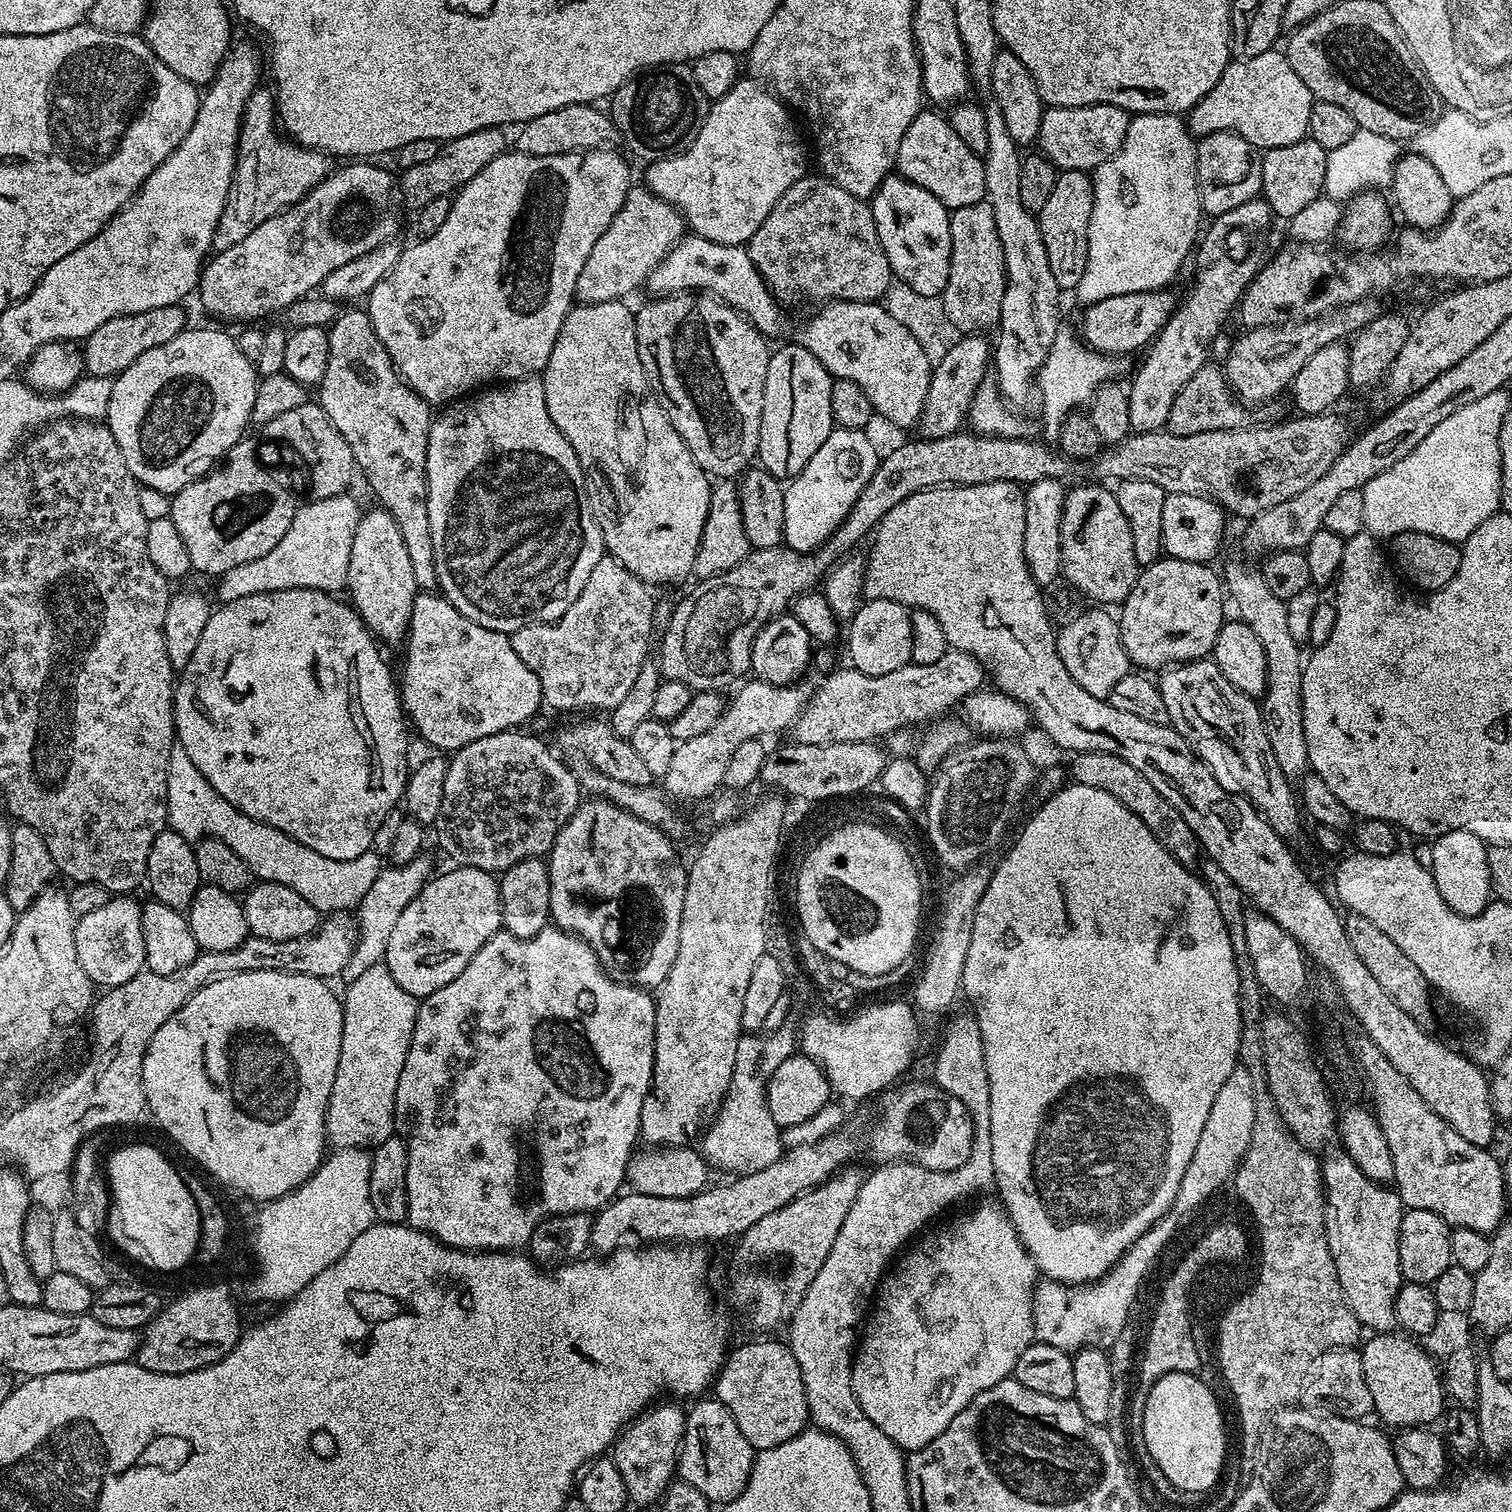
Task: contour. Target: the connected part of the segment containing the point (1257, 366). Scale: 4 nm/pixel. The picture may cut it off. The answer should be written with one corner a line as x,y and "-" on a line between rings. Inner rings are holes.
1364,297
1312,319
1243,331
1243,335
1231,346
1228,358
1224,362
1225,379
1229,387
1243,403
1272,399
1291,385
1293,378
1310,360
1311,355
1316,354
1325,345
1349,339
1368,325
1379,309
1375,300
1377,299

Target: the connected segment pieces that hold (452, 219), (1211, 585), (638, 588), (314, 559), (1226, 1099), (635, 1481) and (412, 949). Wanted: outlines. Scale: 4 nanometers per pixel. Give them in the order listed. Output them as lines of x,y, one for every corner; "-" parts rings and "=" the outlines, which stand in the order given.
597,146
587,149
585,152
567,152
566,154
550,154
549,156
527,156
515,150
504,151
498,158
494,158
494,162
490,162
482,170
478,170
478,174
474,174
474,178
470,178
470,182
466,182
463,188
455,193
452,205
450,206
450,214
446,217
446,222
442,222
439,230
437,230
433,236
417,239
417,244
412,244
409,248
405,247
400,253
394,270
390,270
390,274
386,274
386,278
382,278
382,282
378,282
378,286
374,286
374,290
368,293
366,297
366,311
372,323
372,329
378,334
382,346
386,346
386,350
392,359
392,364
396,367
396,371
400,373
401,378
405,380
429,406
437,406
436,404
440,404
439,406
447,406
451,404
453,400
458,400
475,393
485,386
492,386
497,382
526,380
543,373
545,366
550,362
550,350
554,350
554,342
562,330
562,322
568,317
568,311
574,306
578,274
582,274
582,266
586,266
586,258
590,258
590,250
594,250
594,242
598,242
598,238
602,238
602,230
606,230
606,226
610,226
610,222
614,222
614,214
618,214
618,210
622,210
628,189
633,183
632,176
628,173
627,162
624,161
618,153
611,152
610,149
611,147
608,146
=
1165,555
1163,558
1147,565
1147,567
1141,571
1140,577
1134,582
1134,590
1130,590
1130,594
1118,608
1122,646
1126,650
1129,661
1131,661
1137,669
1148,670
1144,668
1156,668
1155,670
1163,670
1169,666
1187,664
1189,660
1205,659
1205,657
1211,653
1214,642
1218,638
1218,630
1226,622
1226,615
1224,616
1224,600
1226,604
1226,592
1222,587
1222,580
1218,575
1217,569
1215,572
1214,569
1208,567
1212,566
1209,566
1207,563
1199,564
1198,562
1186,562
1185,560
1179,560
1173,556
=
605,558
594,566
594,570
590,570
590,578
586,578
582,594
574,598
562,618
548,624
527,624
511,633
514,654
518,654
518,658
522,658
522,662
526,662
526,666
530,666
540,679
540,694
549,709
557,708
560,712
576,712
579,708
610,710
626,698
630,686
634,686
642,666
649,659
648,647
654,644
654,599
648,592
651,592
649,585
630,574
626,566
=
352,494
309,499
308,504
301,503
294,514
294,522
290,522
290,530
267,554
262,558
254,558
254,562
242,562
242,566
234,566
234,570
226,570
215,581
217,601
220,604
238,602
238,598
250,598
250,594
266,594
274,590
290,590
291,588
317,588
319,592
339,593
345,587
350,566
350,546
354,546
354,530
358,526
362,515
362,508
356,505
=
1237,1066
1222,1082
1214,1106
1210,1106
1210,1118
1202,1126
1202,1138
1198,1138
1198,1150
1186,1166
1182,1186
1176,1195
1175,1214
1163,1216
1150,1230
1146,1230
1129,1246
1124,1257
1112,1269
1098,1280
1079,1286
1067,1286
1059,1282
1048,1282
1037,1287
1032,1293
1032,1322
1034,1332
1043,1343
1058,1346
1072,1354
1087,1346
1107,1349
1121,1339
1124,1327
1128,1324
1128,1315
1132,1312
1132,1303
1148,1276
1148,1267
1160,1256
1160,1251
1172,1240
1180,1220
1176,1215
1191,1217
1224,1183
1233,1179
1234,1173
1244,1159
1250,1146
1250,1134
1254,1134
1254,1086
1250,1070
=
664,1404
661,1408
652,1406
636,1417
616,1437
610,1449
610,1459
618,1466
618,1474
622,1474
622,1482
626,1482
629,1501
635,1504
655,1505
673,1483
678,1472
680,1441
684,1438
685,1413
679,1412
672,1404
=
456,866
451,870
441,876
433,875
424,885
414,902
402,910
394,930
390,930
388,943
382,948
383,963
394,974
394,982
406,994
417,998
442,990
446,982
454,982
466,970
466,962
502,928
497,877
477,868

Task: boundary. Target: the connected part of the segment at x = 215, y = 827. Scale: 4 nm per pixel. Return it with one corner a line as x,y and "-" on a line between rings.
176,743
170,750
166,794
168,795
168,828
171,831
182,834
182,838
193,842
199,842
210,836
226,842
226,846
230,846
230,850
234,850
234,854
238,854
238,858
242,858
242,862
250,866
252,875
257,881
269,880
275,884
290,886
290,890
298,890
298,894
302,894
302,898
306,898
306,902
310,902
310,906
317,908
321,914
348,914
359,908
362,898
366,898
366,890
374,886
374,878
378,878
380,873
382,861
375,851
364,852
353,860
326,858
323,854
310,850
310,846
302,846
302,842
282,834
282,830
242,814
234,806
230,806
230,802
226,802
226,798
222,798
222,794
218,794
218,790
214,790
210,782
206,782
206,778
202,778
202,770
198,770
198,766
190,762
190,754
186,754
186,750
180,743

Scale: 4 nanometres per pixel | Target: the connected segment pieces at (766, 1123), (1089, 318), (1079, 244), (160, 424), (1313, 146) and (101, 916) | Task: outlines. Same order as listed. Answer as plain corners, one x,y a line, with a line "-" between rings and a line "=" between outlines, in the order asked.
728,1090
715,1116
712,1129
703,1133
704,1148
702,1147
702,1155
713,1169
721,1168
724,1172
732,1172
731,1174
747,1174
760,1172
780,1159
782,1129
774,1122
768,1109
768,1092
=
1155,288
1149,292
1135,292
1134,294
1114,294
1114,298
1102,298
1098,302
1087,305
1083,309
1084,321
1080,328
1084,331
1084,340
1092,348
1097,348
1100,352
1136,352
1152,343
1166,326
1166,322
1176,311
1178,299
1172,290
=
1078,170
1061,171
1054,182
1054,190
1050,190
1050,198
1046,198
1046,206
1042,206
1038,213
1042,242
1046,246
1046,259
1050,262
1054,282
1058,282
1061,290
1074,290
1078,282
1082,282
1082,274
1086,274
1088,219
1093,206
1091,175
=
216,328
185,330
170,338
170,342
146,350
142,358
113,379
106,417
130,474
143,487
169,494
178,493
190,482
208,475
245,435
244,427
249,427
252,419
257,383
253,361
238,350
231,335
=
1310,138
1290,142
1290,146
1269,148
1260,157
1262,162
1262,199
1267,202
1273,217
1289,218
1301,213
1310,202
1322,196
1326,178
1328,151
=
128,894
109,897
106,905
89,908
76,921
74,942
78,950
78,962
91,978
93,985
107,990
130,982
145,967
144,935
142,934
141,903

